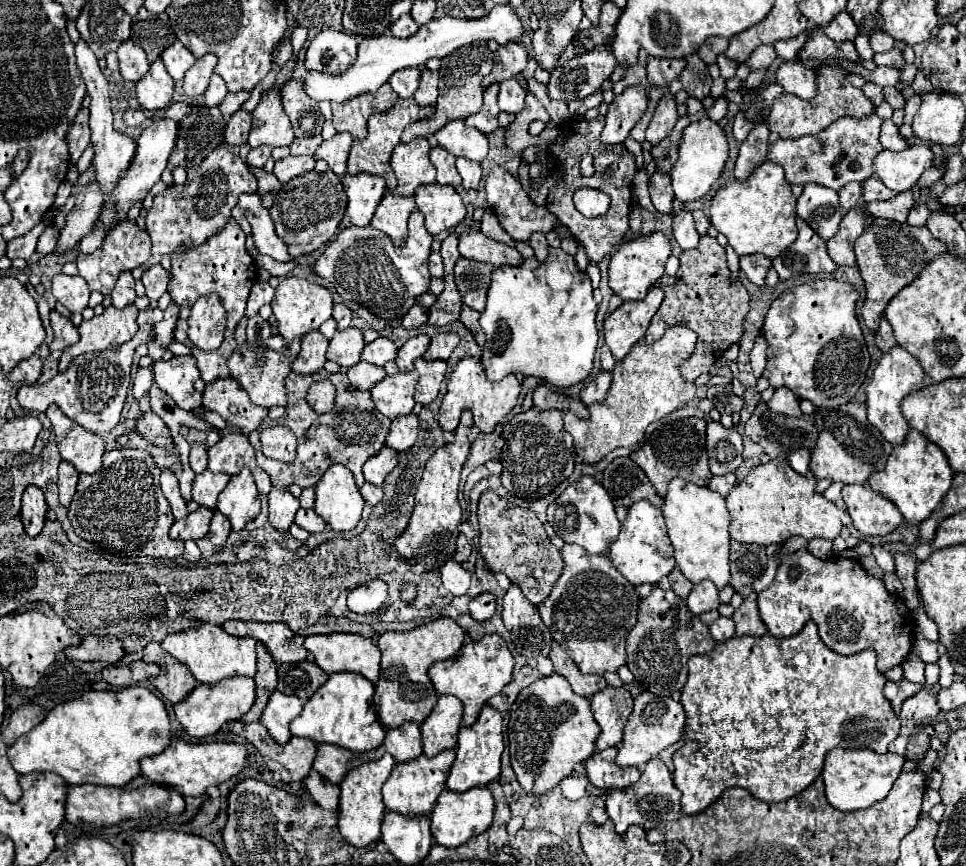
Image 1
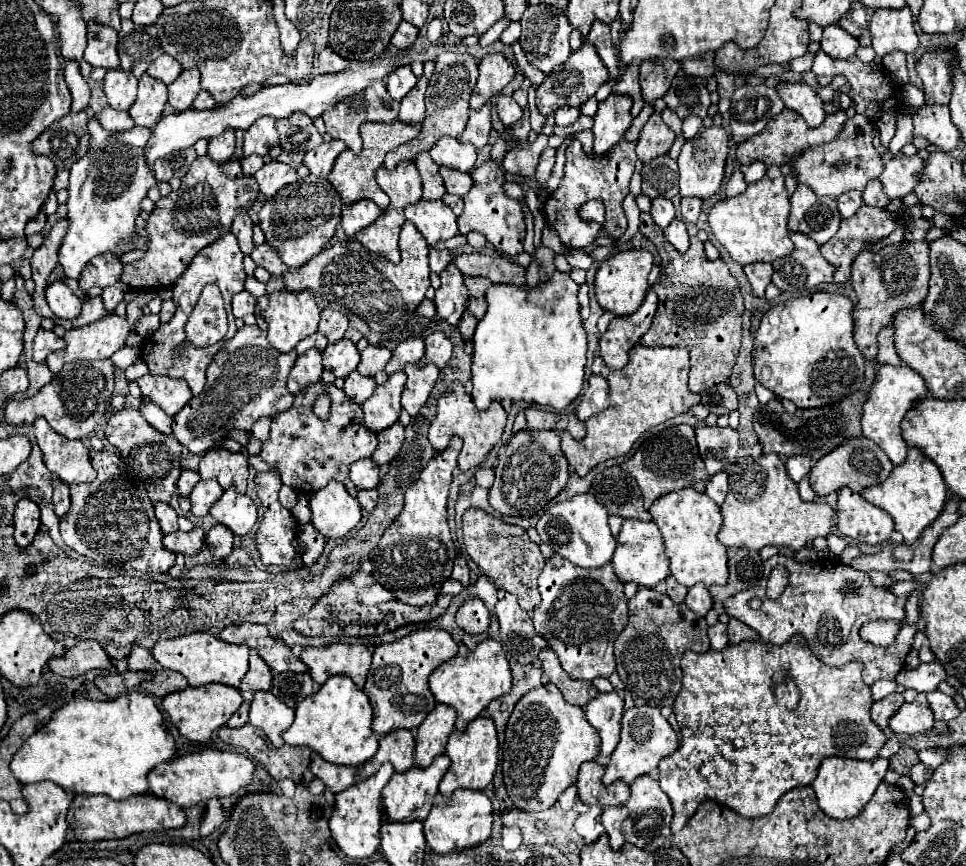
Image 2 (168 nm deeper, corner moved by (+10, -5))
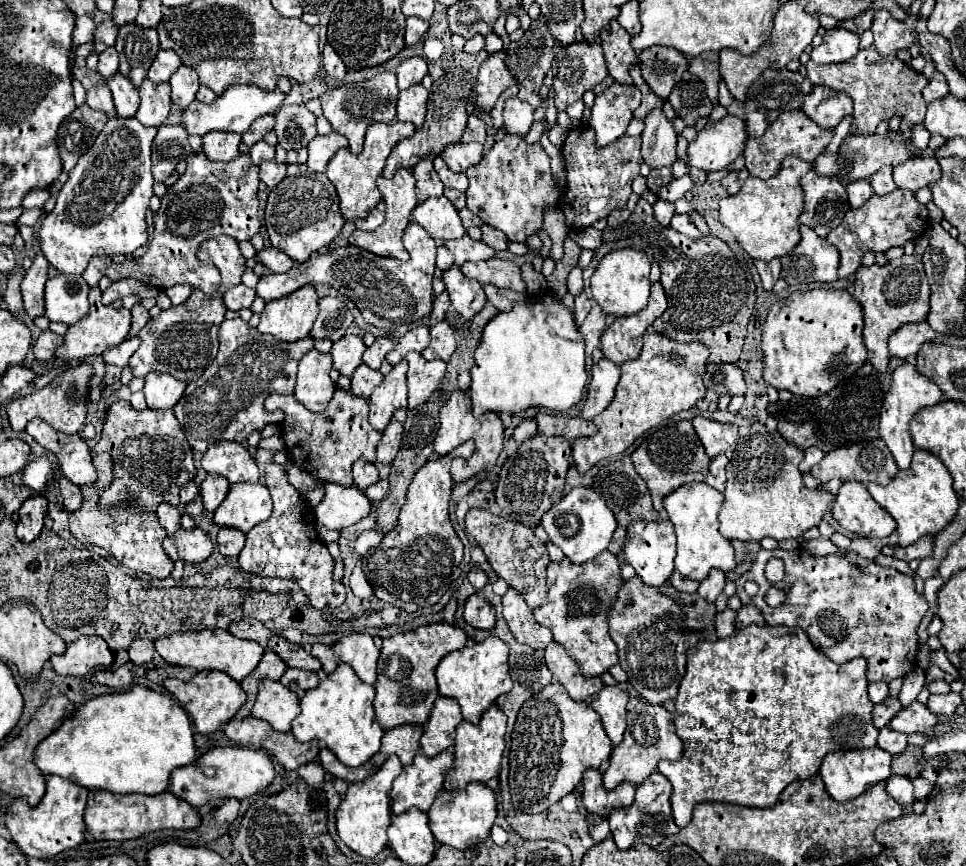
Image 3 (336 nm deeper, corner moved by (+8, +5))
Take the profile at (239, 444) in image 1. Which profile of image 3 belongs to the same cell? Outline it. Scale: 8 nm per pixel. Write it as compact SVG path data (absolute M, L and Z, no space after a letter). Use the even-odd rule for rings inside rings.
M210 444L202 458L202 468L212 476L224 476L230 484L258 482L256 460L242 444Z

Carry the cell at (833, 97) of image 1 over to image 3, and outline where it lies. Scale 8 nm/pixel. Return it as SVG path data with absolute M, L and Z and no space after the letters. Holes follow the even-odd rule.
M802 110L782 112L782 116L778 116L778 120L774 120L774 124L770 124L760 138L750 138L746 142L746 152L744 152L746 168L750 176L768 180L778 174L780 164L786 156L792 154L806 162L814 162L816 156L830 144L830 140L832 140L832 132L822 132L822 128L818 128L818 124L814 124Z

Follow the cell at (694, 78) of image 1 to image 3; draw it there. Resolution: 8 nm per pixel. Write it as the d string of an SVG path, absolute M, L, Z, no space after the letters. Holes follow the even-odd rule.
M686 72L682 82L674 86L672 94L668 96L668 102L690 128L696 128L696 122L704 116L710 116L712 112L712 102L706 94L706 86L700 80L694 80L690 72Z

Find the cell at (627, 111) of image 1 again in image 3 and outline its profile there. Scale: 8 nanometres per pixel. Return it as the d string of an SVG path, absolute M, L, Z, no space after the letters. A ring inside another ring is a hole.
M612 84L598 94L590 116L590 126L596 132L596 144L606 146L618 140L618 136L626 132L638 106L640 90L636 86Z

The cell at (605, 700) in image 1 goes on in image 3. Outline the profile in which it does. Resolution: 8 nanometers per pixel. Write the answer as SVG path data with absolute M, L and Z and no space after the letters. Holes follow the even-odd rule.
M604 686L590 698L590 706L600 714L602 726L614 746L622 742L626 728L626 704L628 692L624 692L620 686Z

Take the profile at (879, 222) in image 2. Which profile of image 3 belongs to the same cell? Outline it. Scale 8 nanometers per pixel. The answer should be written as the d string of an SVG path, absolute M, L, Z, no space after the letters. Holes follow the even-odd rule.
M896 190L886 196L874 194L862 208L846 212L842 224L834 228L826 240L838 248L840 252L840 268L838 278L848 278L860 266L860 260L866 250L872 252L886 252L894 246L904 246L908 240L916 240L926 234L928 230L928 210L920 204L912 192Z

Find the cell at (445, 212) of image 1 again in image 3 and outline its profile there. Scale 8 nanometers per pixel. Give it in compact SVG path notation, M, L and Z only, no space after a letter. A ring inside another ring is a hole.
M446 196L430 198L418 204L412 212L412 220L420 224L434 240L454 240L466 234L458 210Z

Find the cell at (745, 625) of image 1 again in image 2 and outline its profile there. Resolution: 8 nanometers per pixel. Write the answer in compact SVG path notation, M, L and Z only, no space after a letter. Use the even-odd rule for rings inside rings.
M730 618L730 622L728 622L728 638L730 638L730 644L738 644L742 640L758 640L760 636L750 626L746 626L742 620Z

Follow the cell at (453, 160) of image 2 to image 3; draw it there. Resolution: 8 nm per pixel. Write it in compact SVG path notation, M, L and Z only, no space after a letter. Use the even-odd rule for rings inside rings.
M452 144L442 152L442 160L448 164L452 172L466 172L470 166L482 160L482 144Z

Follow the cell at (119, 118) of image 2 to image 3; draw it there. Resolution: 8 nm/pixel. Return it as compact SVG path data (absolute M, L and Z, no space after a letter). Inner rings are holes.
M106 84L88 88L86 90L86 104L94 110L104 110L110 118L114 116L114 102L112 102L112 96L110 96L110 90L106 88Z

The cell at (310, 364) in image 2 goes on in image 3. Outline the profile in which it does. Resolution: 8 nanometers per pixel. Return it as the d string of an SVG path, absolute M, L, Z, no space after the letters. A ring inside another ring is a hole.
M310 350L298 366L298 382L294 396L312 412L322 412L334 396L334 382L330 380L332 356Z

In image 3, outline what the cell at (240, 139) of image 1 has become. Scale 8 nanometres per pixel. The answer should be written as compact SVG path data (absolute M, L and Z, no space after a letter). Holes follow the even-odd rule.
M210 132L202 138L204 154L214 162L230 162L238 156L240 134L236 132Z

